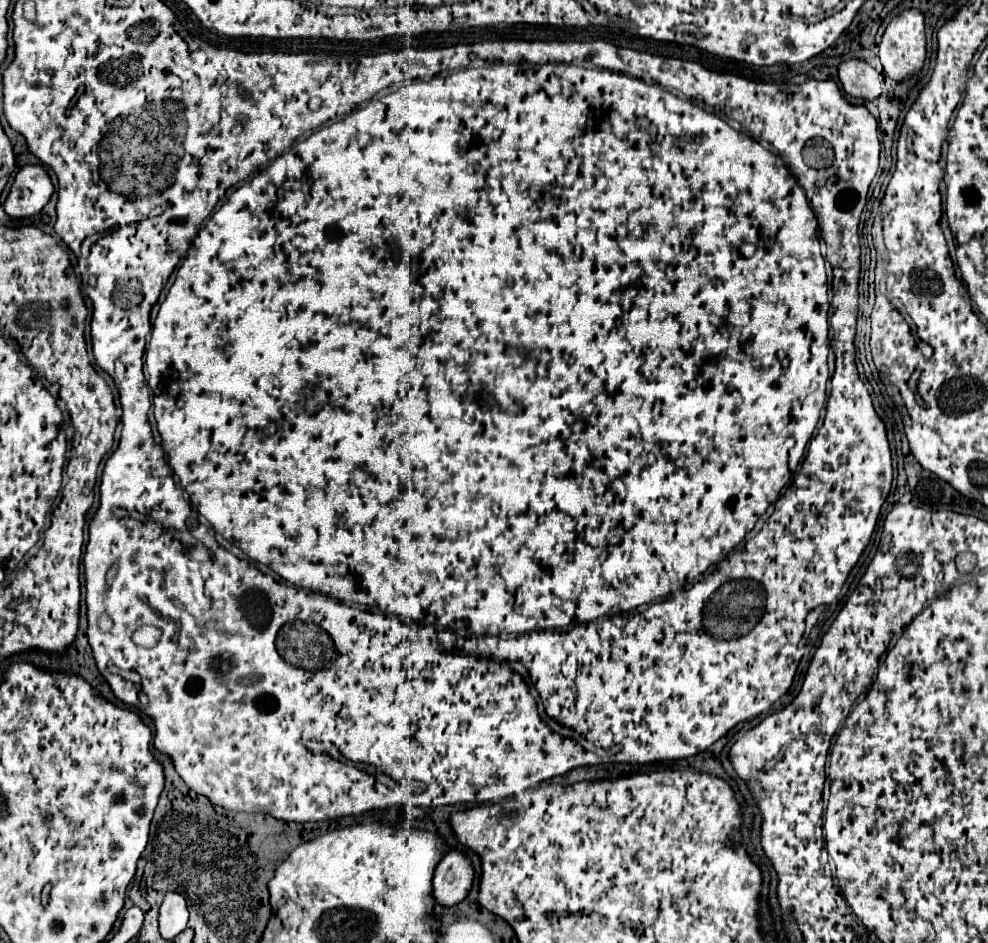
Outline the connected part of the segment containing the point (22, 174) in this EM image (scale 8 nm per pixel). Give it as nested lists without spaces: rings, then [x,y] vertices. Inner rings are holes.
[[[41,164],[23,166],[11,186],[11,192],[3,204],[11,218],[29,218],[41,212],[53,194],[49,174]]]

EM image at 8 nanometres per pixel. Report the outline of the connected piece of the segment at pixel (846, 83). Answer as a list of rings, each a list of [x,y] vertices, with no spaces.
[[[847,60],[839,66],[839,82],[847,96],[875,100],[881,96],[879,72],[863,60]]]

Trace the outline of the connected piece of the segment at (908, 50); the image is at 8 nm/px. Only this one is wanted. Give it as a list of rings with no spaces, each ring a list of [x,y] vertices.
[[[905,10],[891,20],[879,44],[879,60],[885,74],[897,82],[915,76],[923,68],[925,28],[919,10]]]

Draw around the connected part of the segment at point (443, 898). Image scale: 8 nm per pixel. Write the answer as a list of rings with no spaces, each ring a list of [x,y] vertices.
[[[449,852],[435,868],[433,898],[441,906],[455,906],[473,886],[473,866],[463,852]]]

